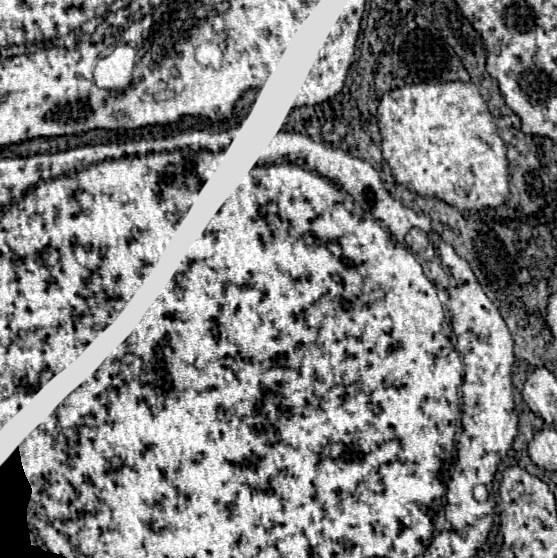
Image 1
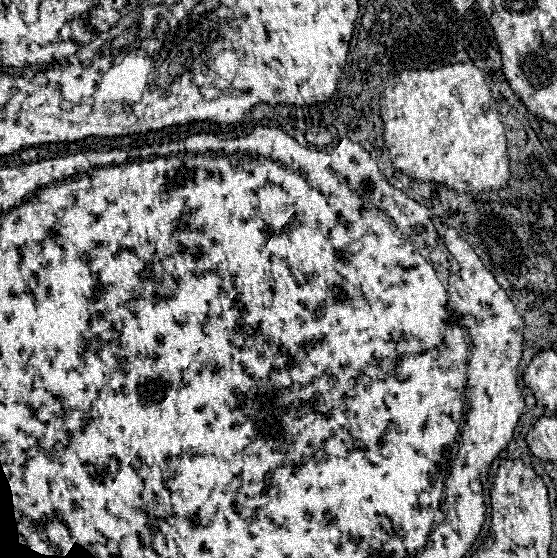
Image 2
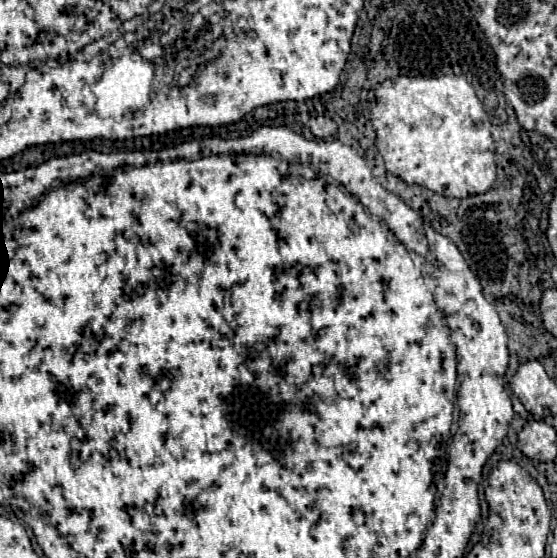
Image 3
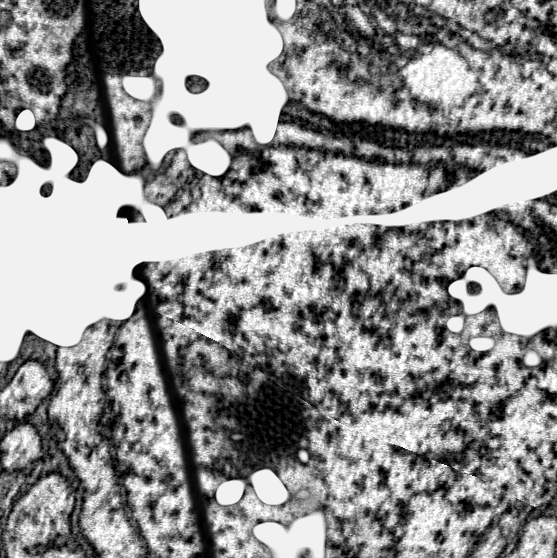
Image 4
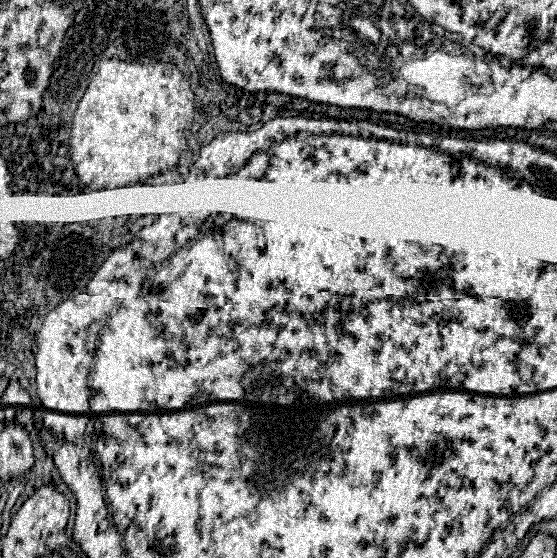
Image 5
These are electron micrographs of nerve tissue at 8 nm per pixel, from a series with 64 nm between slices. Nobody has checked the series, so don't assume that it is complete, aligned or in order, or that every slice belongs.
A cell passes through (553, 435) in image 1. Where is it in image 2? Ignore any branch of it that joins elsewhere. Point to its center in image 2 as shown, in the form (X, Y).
(548, 438)

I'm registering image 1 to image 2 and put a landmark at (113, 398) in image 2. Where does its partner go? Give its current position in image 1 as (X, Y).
(124, 390)

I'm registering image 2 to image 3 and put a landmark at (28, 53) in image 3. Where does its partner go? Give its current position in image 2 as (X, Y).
(28, 63)

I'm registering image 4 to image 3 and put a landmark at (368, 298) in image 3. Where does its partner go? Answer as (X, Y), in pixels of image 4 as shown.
(177, 312)

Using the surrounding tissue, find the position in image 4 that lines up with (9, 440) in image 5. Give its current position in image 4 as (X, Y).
(18, 436)

